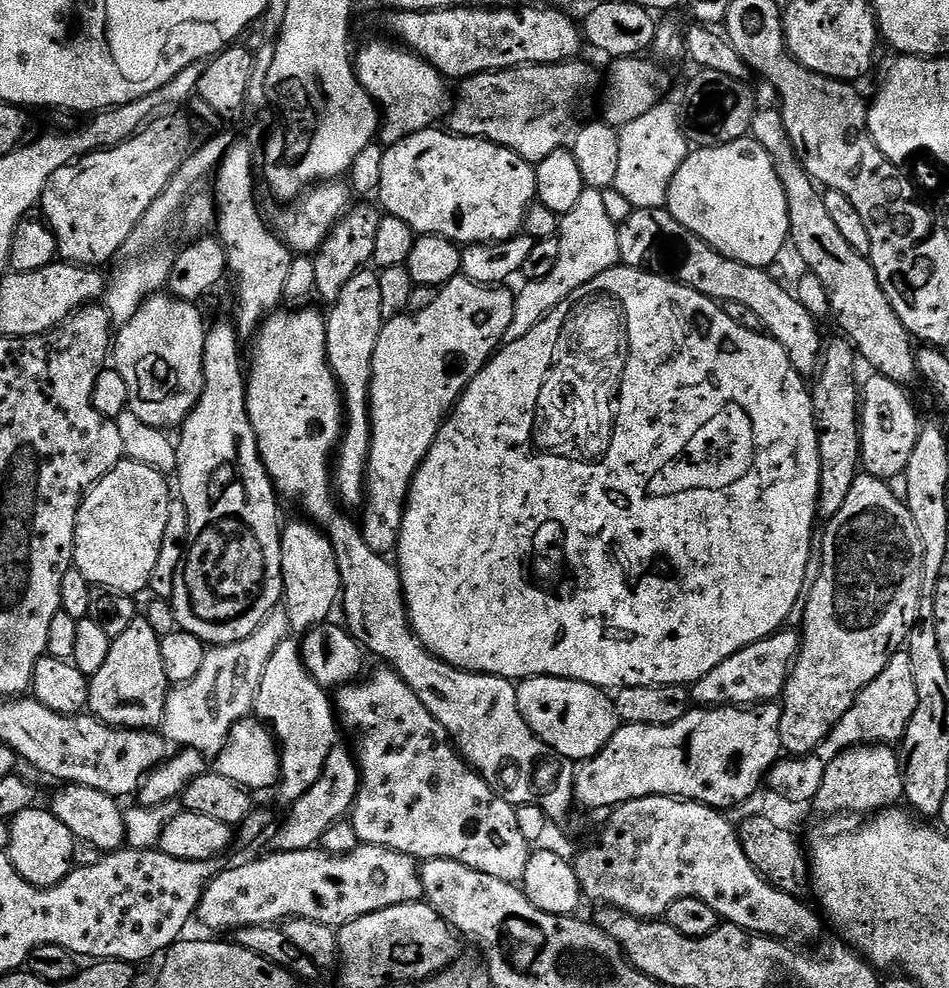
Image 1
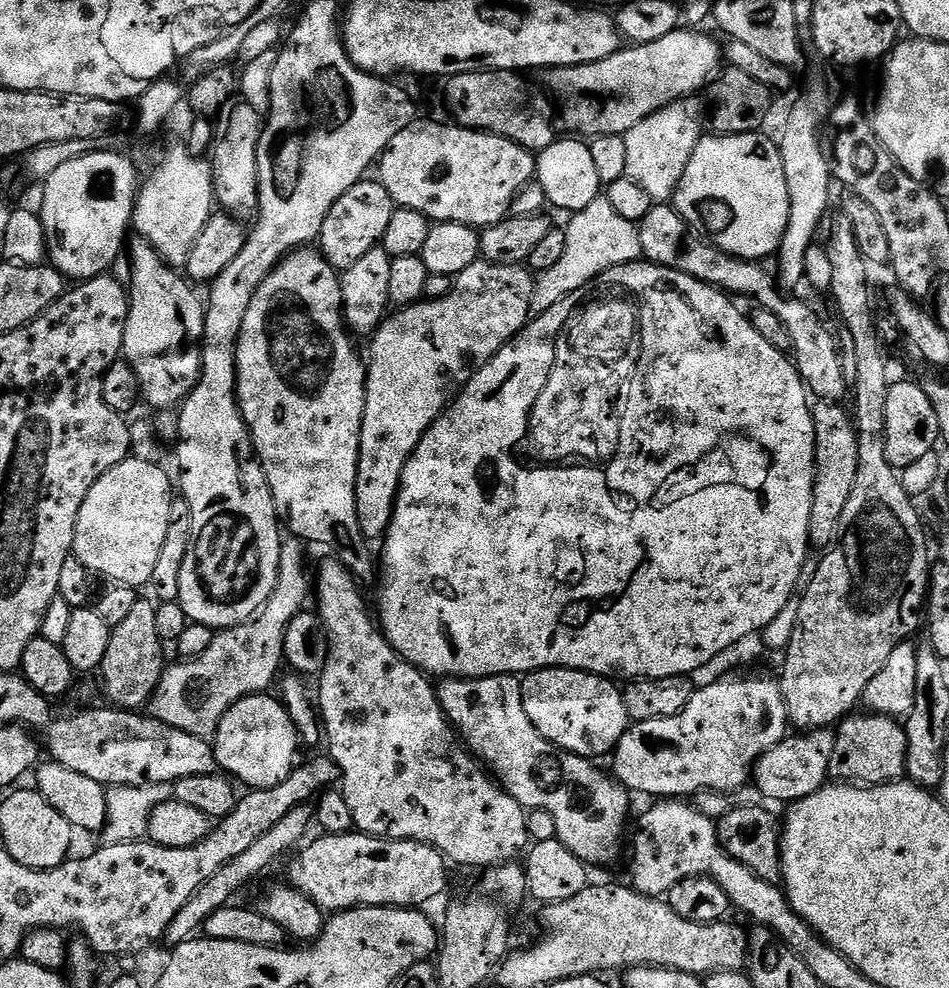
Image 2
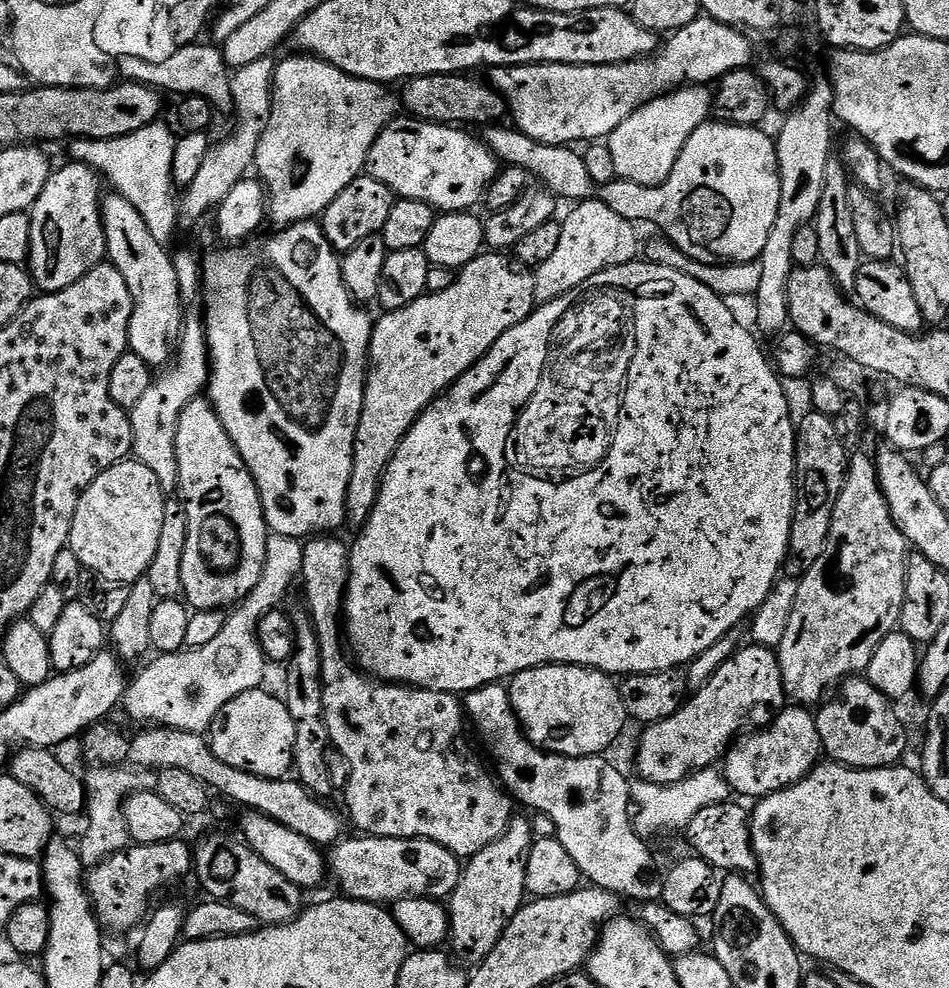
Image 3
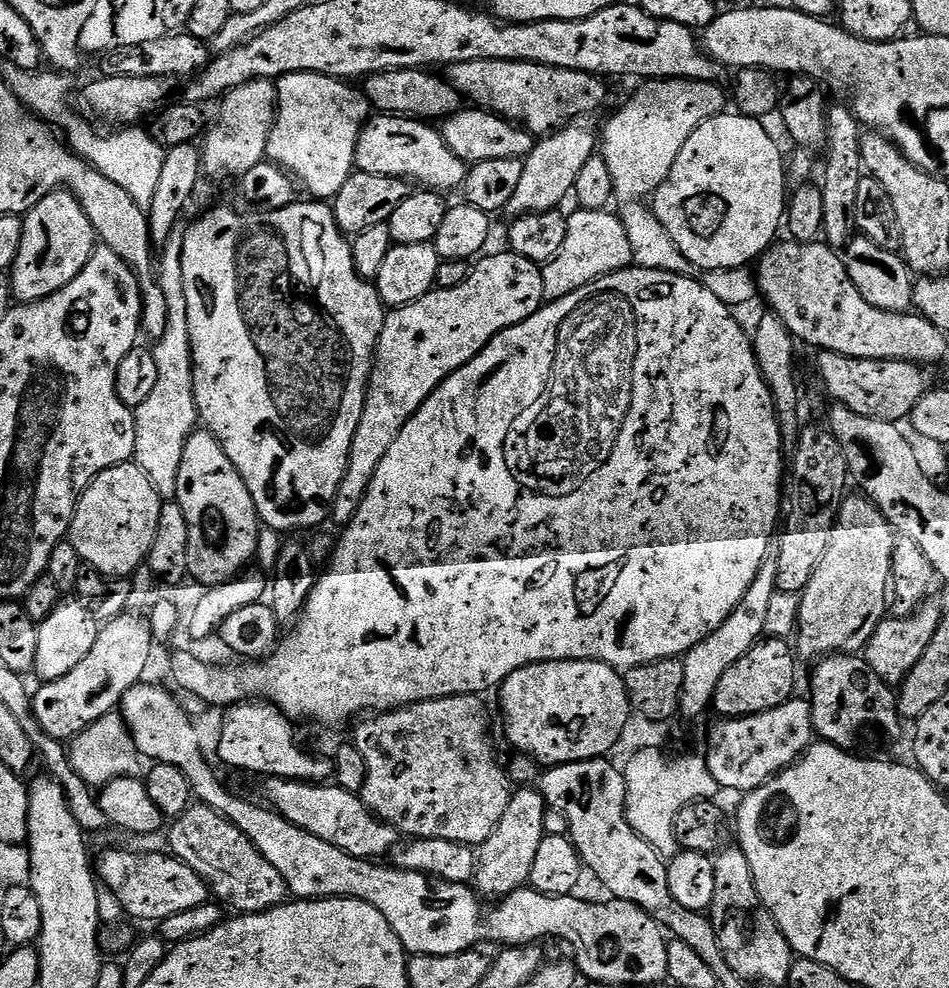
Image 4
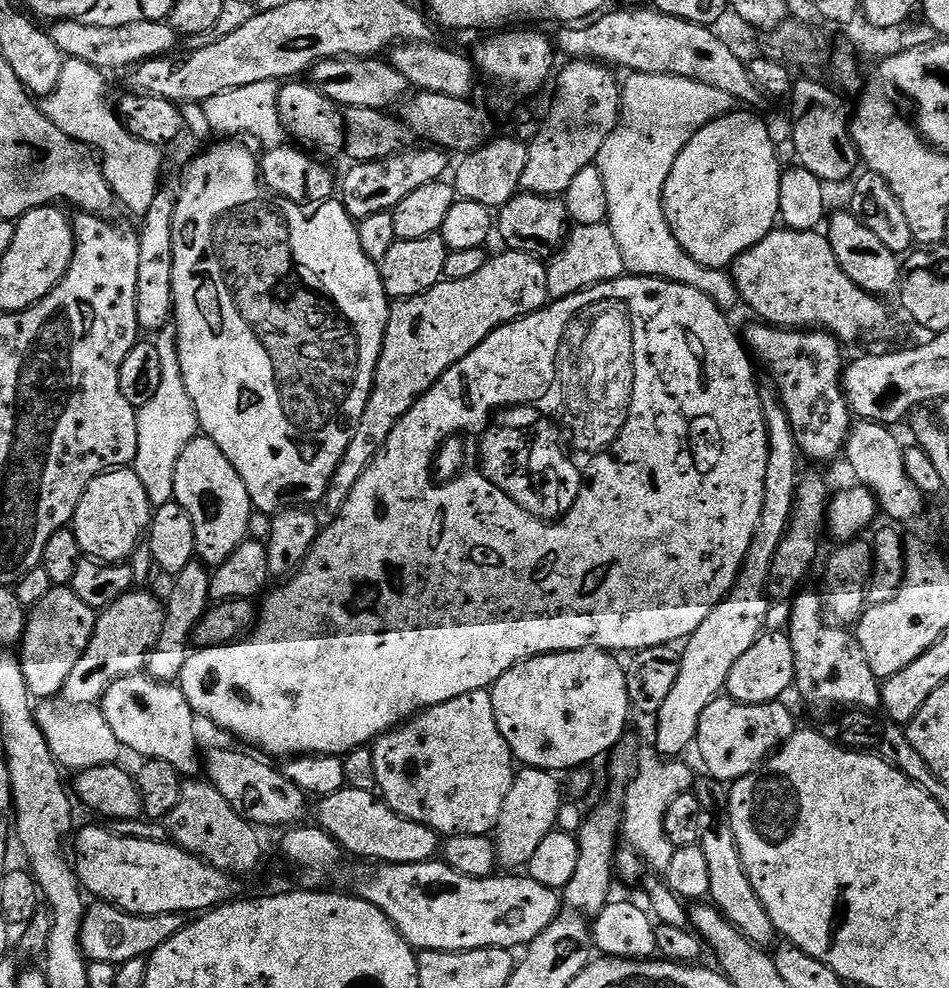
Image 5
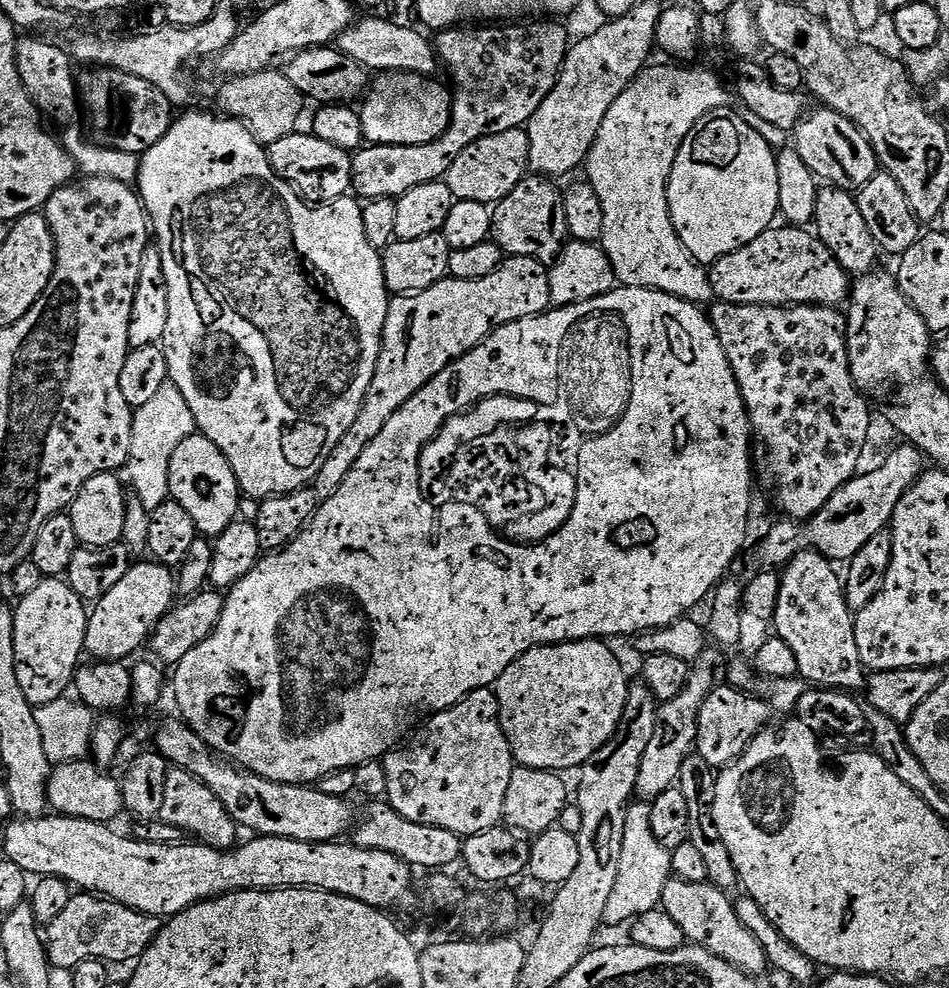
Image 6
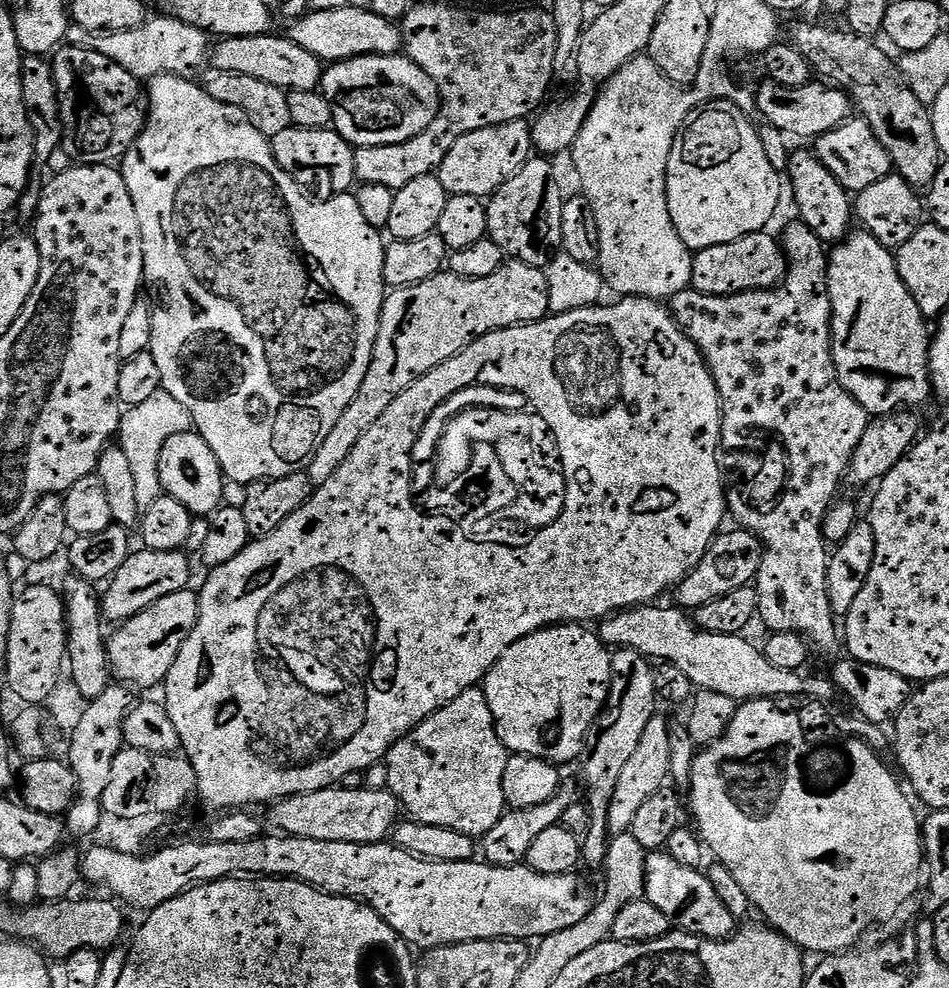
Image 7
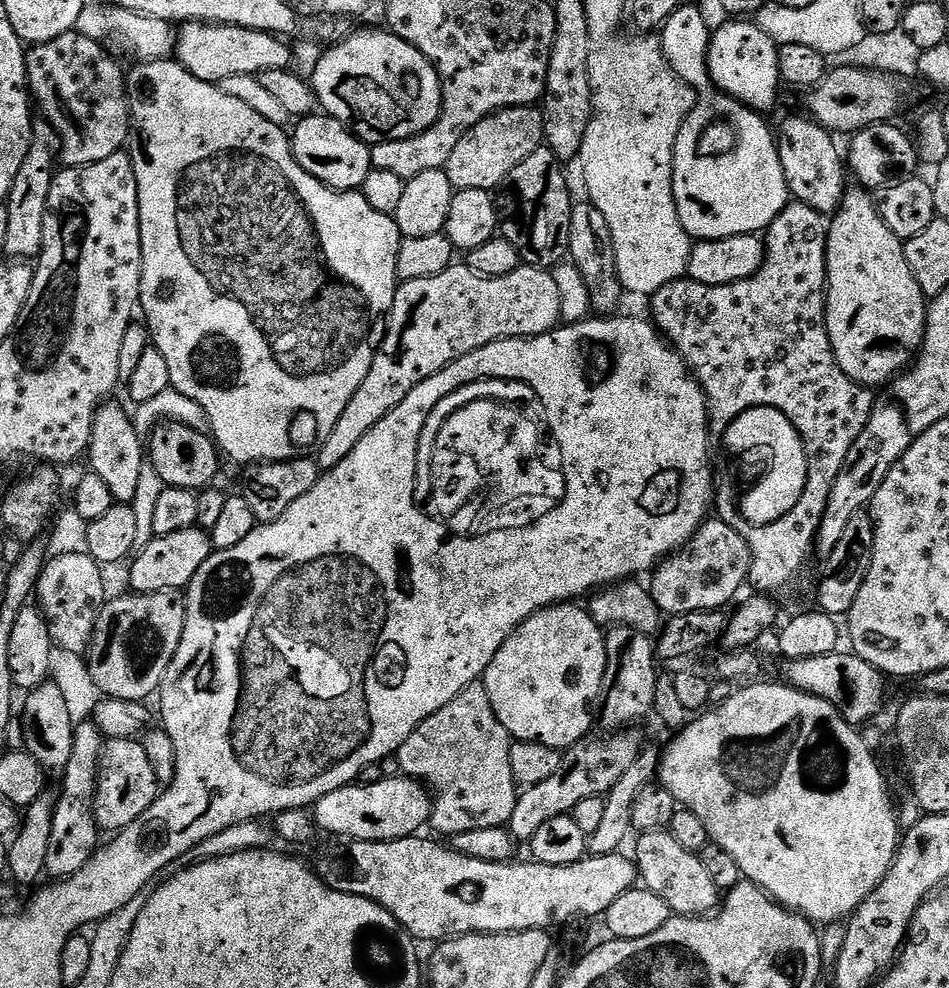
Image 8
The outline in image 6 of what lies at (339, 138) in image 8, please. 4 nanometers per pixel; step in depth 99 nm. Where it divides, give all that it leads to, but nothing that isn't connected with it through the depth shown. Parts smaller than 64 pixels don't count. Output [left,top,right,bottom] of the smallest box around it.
[267,130,352,202]

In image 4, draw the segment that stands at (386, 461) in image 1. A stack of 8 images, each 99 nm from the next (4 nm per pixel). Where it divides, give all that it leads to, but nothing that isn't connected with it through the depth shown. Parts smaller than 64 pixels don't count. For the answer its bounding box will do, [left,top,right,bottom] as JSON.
[331,250,545,526]

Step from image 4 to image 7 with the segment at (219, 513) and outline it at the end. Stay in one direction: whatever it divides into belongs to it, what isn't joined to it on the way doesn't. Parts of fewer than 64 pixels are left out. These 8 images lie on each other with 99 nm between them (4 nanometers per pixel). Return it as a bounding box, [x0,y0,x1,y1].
[160,430,226,517]

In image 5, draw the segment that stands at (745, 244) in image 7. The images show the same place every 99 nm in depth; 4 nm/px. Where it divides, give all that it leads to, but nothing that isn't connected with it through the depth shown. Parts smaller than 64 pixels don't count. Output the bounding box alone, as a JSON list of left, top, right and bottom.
[730,226,892,345]

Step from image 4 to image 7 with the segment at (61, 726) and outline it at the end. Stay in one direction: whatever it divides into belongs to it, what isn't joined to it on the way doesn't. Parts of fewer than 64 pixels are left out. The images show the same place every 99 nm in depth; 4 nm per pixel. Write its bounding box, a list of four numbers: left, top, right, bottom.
[102,550,192,622]

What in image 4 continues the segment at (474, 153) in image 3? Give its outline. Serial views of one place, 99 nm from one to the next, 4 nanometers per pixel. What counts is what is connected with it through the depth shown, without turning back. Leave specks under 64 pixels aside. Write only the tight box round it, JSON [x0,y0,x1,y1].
[355,114,467,190]

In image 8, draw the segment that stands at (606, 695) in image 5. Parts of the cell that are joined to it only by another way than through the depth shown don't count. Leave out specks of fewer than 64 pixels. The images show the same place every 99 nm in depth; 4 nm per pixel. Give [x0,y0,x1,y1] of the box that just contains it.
[482,602,608,750]

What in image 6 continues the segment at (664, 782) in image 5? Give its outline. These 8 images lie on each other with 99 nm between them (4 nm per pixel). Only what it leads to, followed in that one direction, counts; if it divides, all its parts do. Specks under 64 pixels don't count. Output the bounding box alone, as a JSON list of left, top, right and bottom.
[603,801,671,926]

